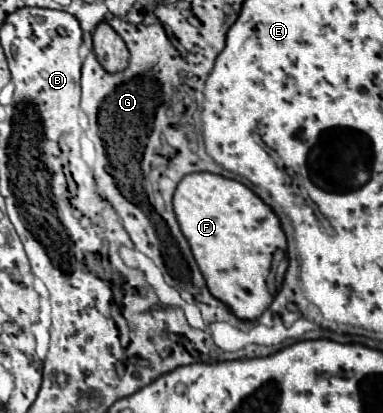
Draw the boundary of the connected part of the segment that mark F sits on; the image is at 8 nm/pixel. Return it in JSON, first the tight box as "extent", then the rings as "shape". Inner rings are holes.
{"extent":[173,172,287,320],"shape":[[[209,172],[187,174],[173,196],[173,210],[181,232],[185,234],[191,252],[197,260],[197,266],[207,282],[209,292],[221,300],[239,320],[257,320],[273,302],[273,294],[267,286],[267,276],[271,272],[271,262],[275,250],[287,250],[287,240],[281,230],[281,224],[273,210],[247,186],[235,180],[227,180]]]}

